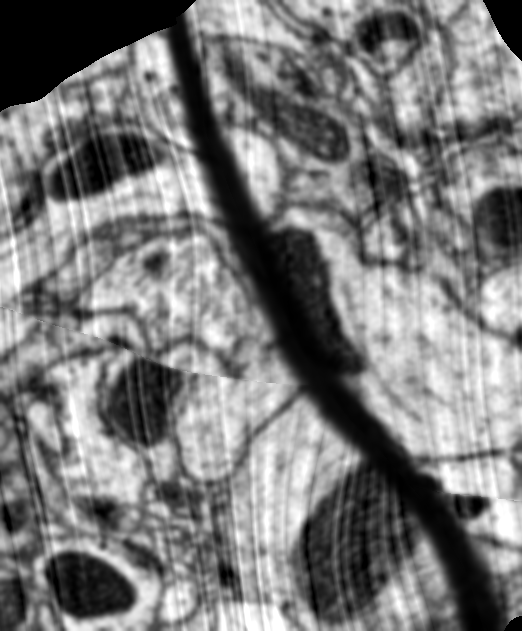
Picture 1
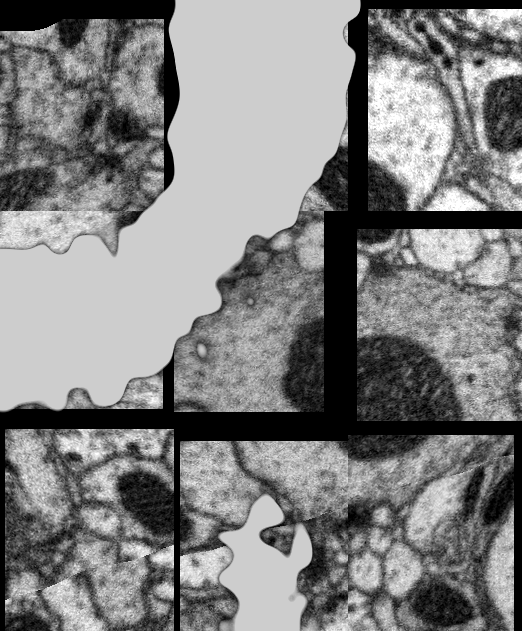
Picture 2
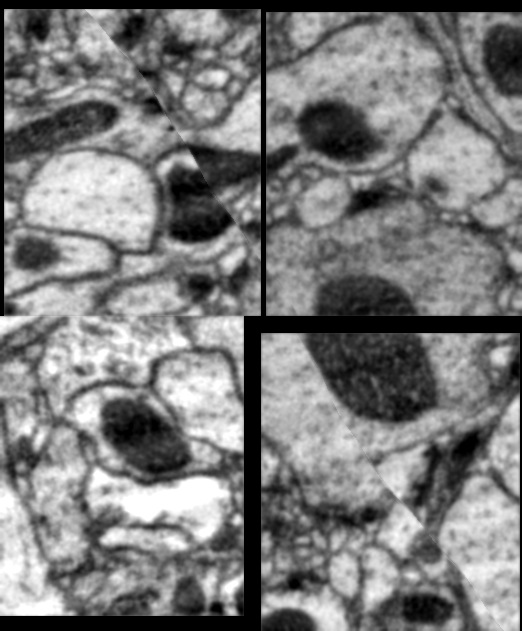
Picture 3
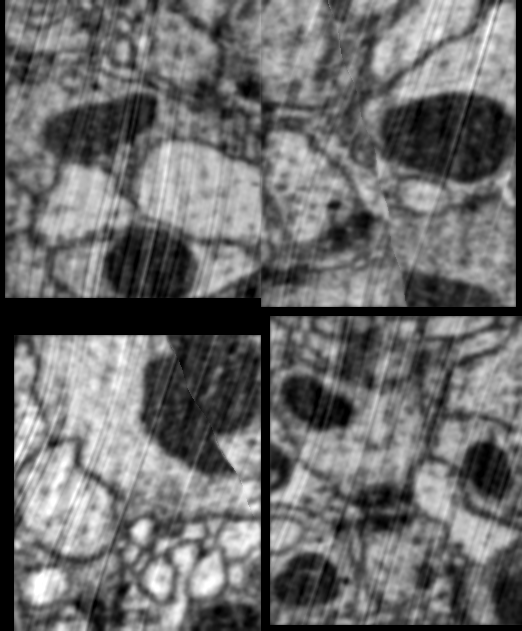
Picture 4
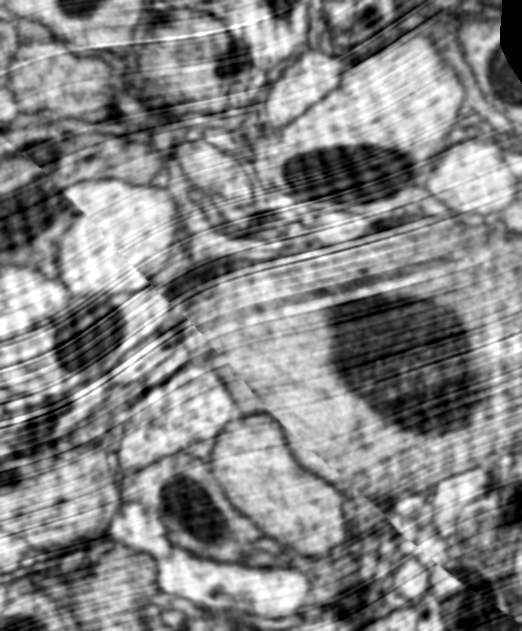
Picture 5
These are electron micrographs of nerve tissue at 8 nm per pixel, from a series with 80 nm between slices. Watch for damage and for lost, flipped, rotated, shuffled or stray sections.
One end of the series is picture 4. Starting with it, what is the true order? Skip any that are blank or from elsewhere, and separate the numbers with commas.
4, 5, 2, 3, 1

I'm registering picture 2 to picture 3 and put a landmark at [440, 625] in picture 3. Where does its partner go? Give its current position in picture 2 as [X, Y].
[466, 624]

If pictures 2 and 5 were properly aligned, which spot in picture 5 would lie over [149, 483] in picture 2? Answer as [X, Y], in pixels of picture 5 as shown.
[193, 488]

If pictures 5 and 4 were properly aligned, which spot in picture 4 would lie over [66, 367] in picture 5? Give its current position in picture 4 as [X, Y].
[122, 289]

